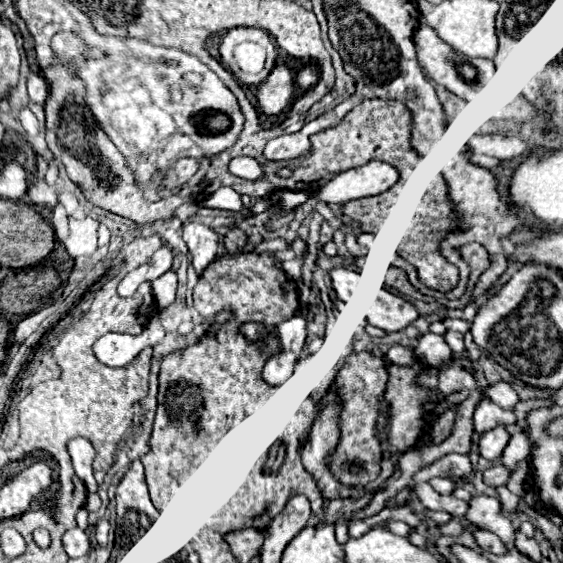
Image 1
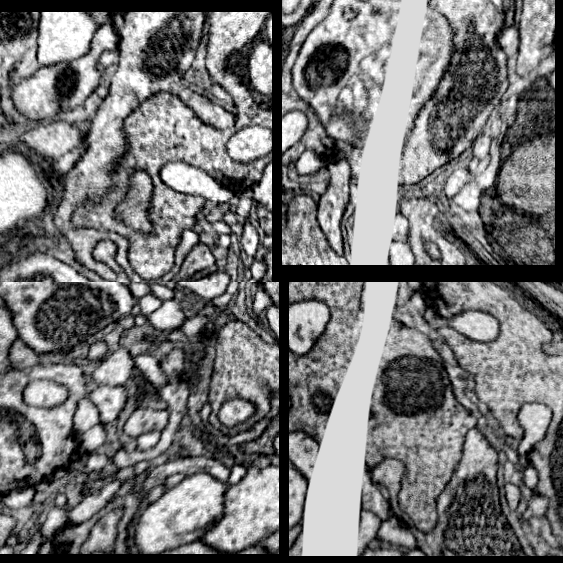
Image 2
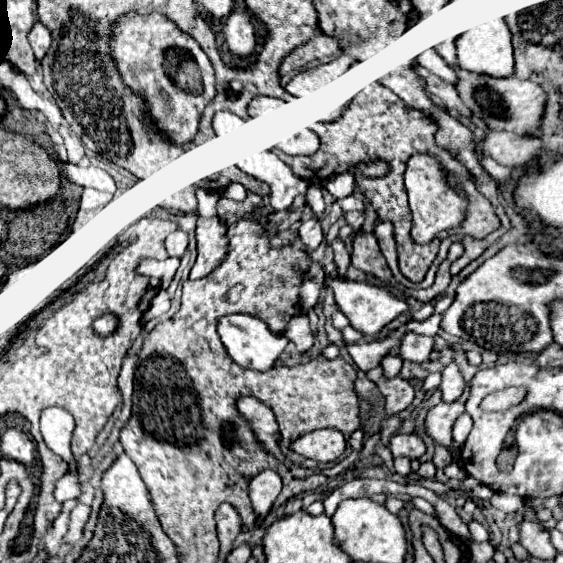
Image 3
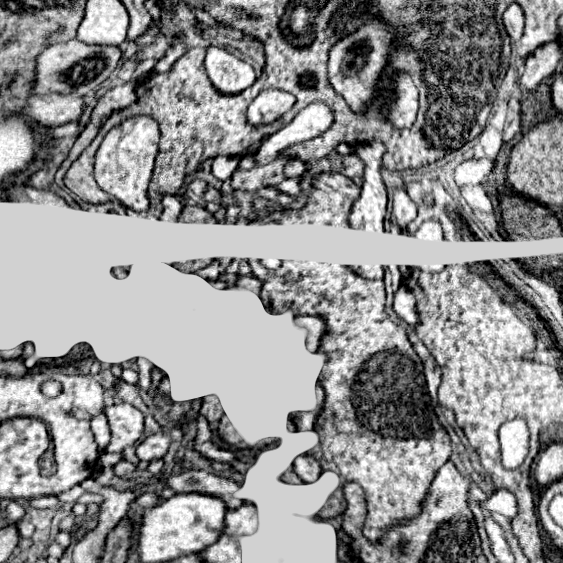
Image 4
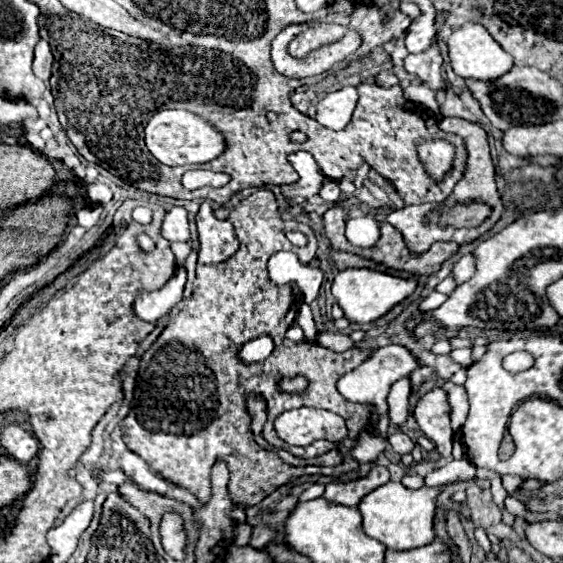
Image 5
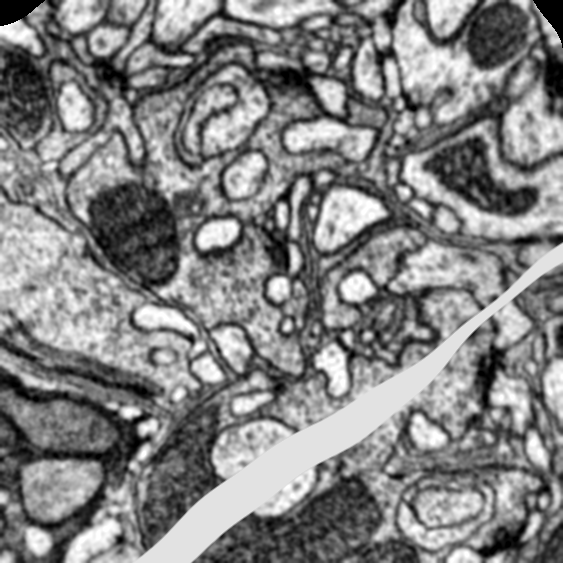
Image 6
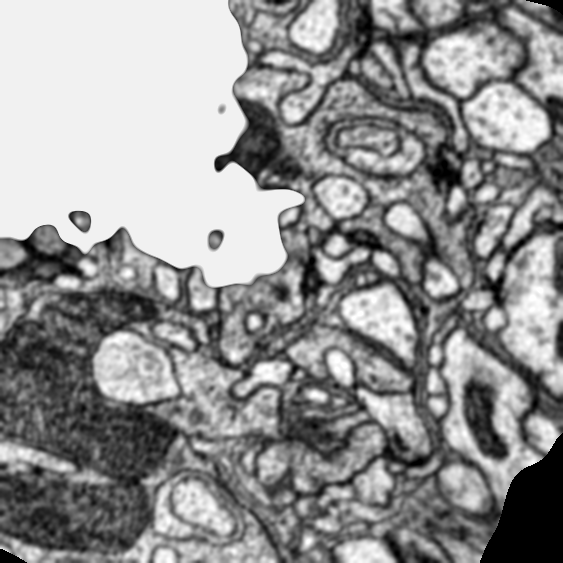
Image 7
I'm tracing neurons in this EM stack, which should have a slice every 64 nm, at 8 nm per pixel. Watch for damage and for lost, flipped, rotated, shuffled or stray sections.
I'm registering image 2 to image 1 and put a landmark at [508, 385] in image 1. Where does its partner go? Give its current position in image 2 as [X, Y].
[95, 349]

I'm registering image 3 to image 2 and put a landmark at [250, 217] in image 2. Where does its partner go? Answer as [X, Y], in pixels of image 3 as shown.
[306, 212]

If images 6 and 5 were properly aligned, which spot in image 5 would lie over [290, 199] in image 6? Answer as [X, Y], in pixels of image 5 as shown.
[319, 340]

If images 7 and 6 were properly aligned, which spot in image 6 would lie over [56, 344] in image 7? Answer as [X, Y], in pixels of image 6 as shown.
[184, 495]

